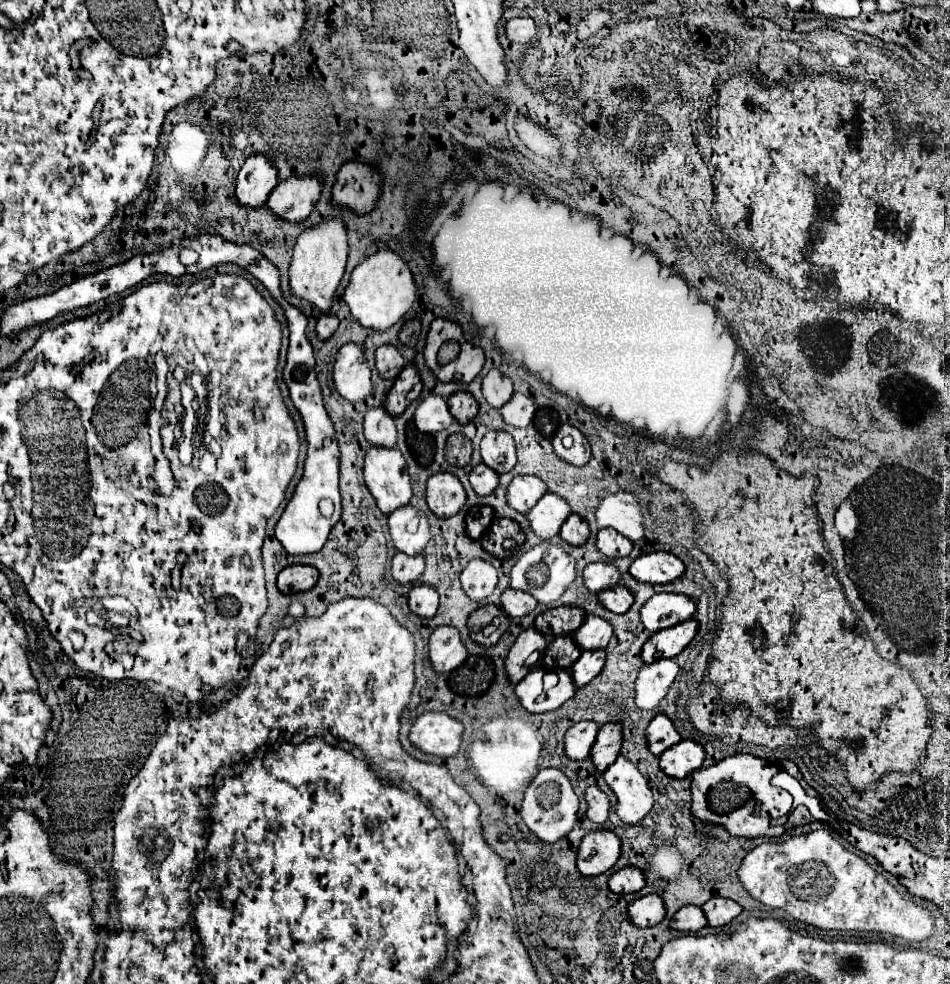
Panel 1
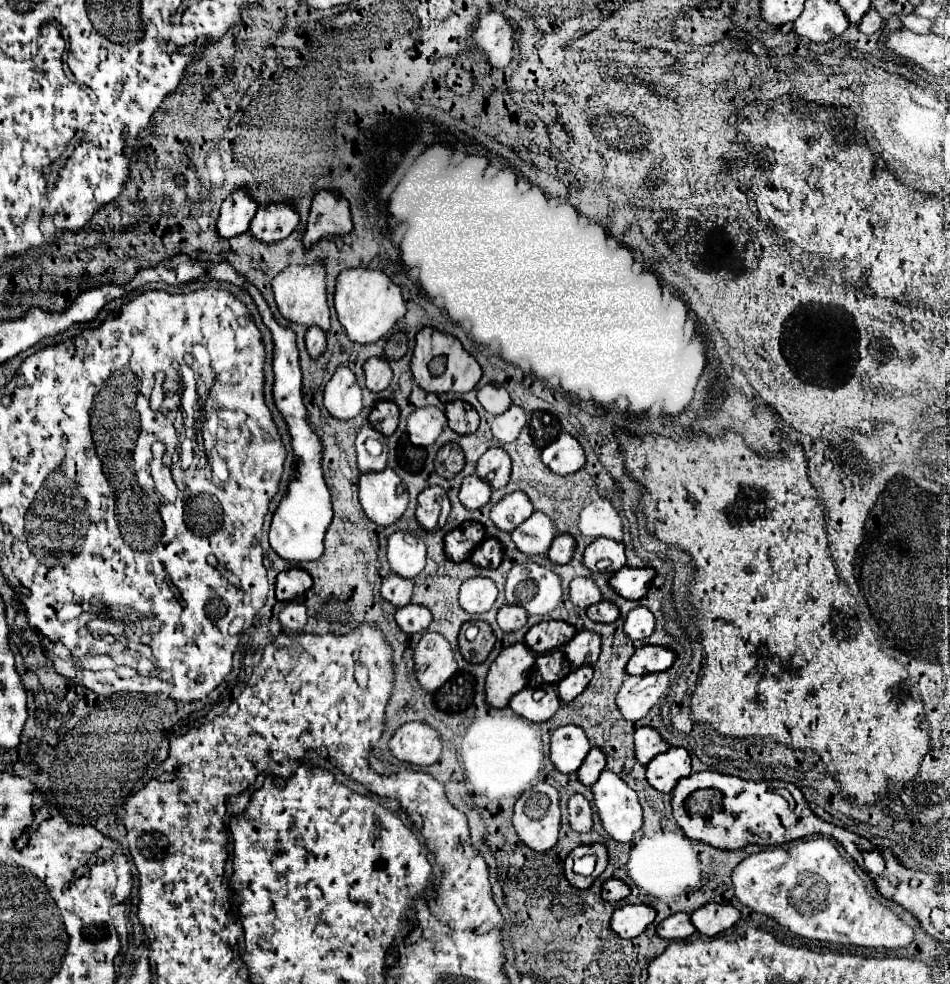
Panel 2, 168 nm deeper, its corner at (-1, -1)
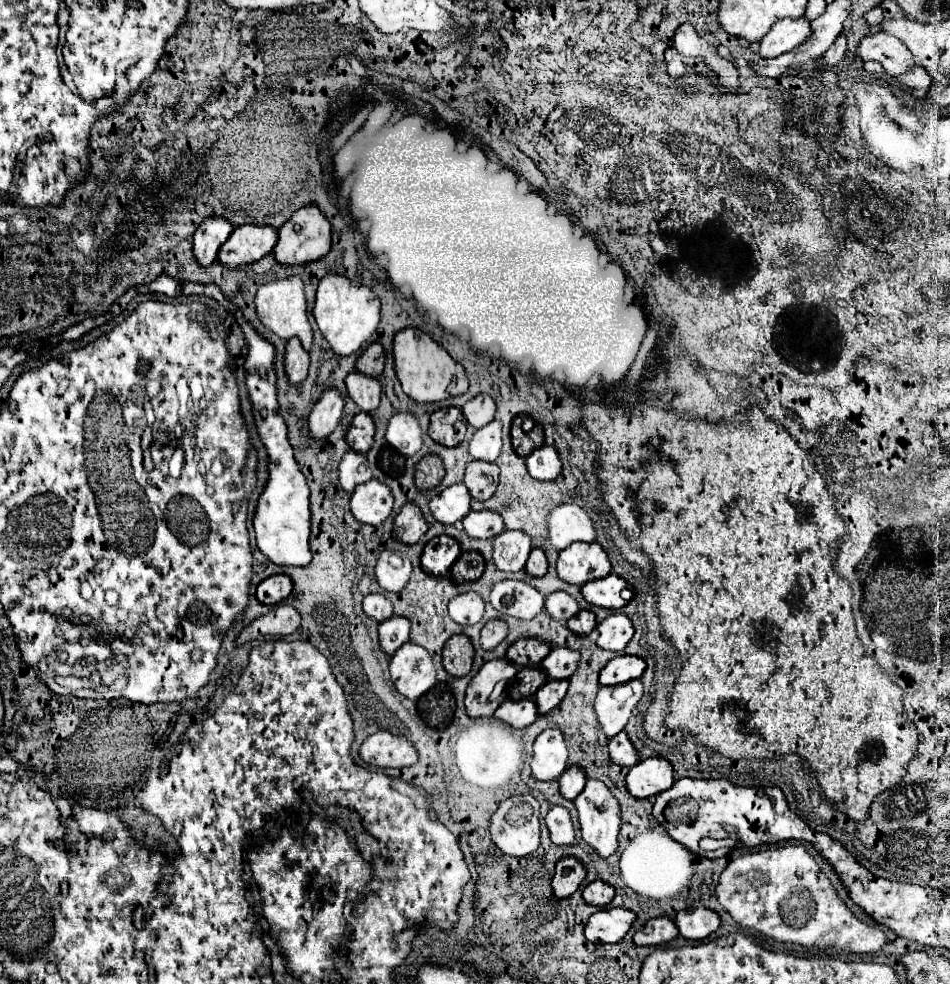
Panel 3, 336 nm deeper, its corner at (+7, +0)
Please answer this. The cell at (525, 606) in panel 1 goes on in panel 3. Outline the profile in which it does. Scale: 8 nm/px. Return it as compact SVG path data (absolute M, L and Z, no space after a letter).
M494 619L494 621L488 621L482 631L480 631L480 647L484 651L492 651L498 643L502 643L506 639L506 623L500 621L500 619Z

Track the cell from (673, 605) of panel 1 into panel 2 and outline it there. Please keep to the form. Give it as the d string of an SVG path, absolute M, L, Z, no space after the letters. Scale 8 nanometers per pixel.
M638 606L638 608L634 608L634 610L626 616L624 632L626 632L632 640L644 640L644 638L652 636L654 624L656 624L656 618L654 618L652 610L646 608L646 606Z

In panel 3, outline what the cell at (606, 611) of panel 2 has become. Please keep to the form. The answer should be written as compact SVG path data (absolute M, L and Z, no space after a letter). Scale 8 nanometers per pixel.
M580 611L578 615L566 621L566 627L570 627L574 635L590 635L596 627L596 615L592 611Z

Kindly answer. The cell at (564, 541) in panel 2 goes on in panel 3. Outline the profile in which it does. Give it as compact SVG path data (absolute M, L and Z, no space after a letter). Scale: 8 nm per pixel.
M534 549L528 557L528 563L524 567L524 571L530 575L530 577L542 577L548 569L548 561L546 561L546 555L538 549Z

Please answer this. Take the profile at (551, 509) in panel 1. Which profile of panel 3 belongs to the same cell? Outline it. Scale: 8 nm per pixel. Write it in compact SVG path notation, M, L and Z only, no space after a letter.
M502 531L494 537L494 565L498 571L516 573L524 569L528 553L532 551L530 537L522 531Z

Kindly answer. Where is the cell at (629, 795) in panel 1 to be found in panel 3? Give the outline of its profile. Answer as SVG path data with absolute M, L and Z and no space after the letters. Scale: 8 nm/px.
M588 779L584 791L574 799L580 835L602 857L610 857L618 847L620 807L610 789L596 779Z

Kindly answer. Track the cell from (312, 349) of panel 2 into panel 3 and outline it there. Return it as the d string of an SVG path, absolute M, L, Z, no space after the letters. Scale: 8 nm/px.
M290 339L286 343L286 353L284 353L284 371L286 371L286 377L288 377L290 385L298 385L306 379L308 363L310 363L310 357L302 349L300 341Z

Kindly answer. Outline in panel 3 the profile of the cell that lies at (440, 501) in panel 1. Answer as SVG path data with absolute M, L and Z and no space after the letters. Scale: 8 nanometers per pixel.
M406 503L402 511L394 519L394 529L392 537L404 545L414 545L420 541L420 537L428 531L428 525L414 503Z

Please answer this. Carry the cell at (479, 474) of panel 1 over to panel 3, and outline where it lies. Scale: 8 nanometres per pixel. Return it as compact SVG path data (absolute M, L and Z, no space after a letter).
M456 483L428 501L432 517L442 525L454 525L470 511L470 493L462 483Z

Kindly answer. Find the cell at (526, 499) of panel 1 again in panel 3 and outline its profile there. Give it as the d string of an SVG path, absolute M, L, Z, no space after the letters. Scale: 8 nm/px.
M470 511L462 519L462 527L472 539L492 539L502 533L504 523L498 513L494 515L494 511Z

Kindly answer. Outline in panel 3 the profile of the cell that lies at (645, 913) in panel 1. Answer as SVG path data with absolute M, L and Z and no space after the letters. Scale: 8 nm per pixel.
M602 909L588 919L584 937L590 943L618 943L628 933L634 919L636 915L630 915L628 909Z

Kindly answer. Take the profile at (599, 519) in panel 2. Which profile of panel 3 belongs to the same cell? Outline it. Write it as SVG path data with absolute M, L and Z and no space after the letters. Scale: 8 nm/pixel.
M558 505L554 511L550 511L550 519L546 521L548 525L548 539L554 549L562 551L570 543L576 541L594 541L596 531L592 527L590 517L586 511L582 511L578 505Z

